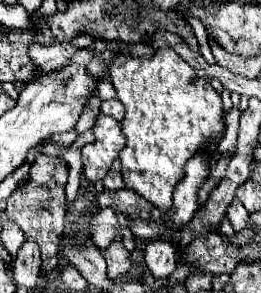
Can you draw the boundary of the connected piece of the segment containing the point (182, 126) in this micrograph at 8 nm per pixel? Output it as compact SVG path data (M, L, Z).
M159 47L151 57L127 57L117 55L113 65L109 67L109 79L117 91L117 99L125 105L123 119L123 135L125 147L119 153L123 181L129 189L145 197L159 211L167 211L173 201L173 189L183 179L185 163L205 145L215 145L223 135L223 111L221 111L221 95L211 87L207 79L197 77L195 69L175 53L173 47Z

